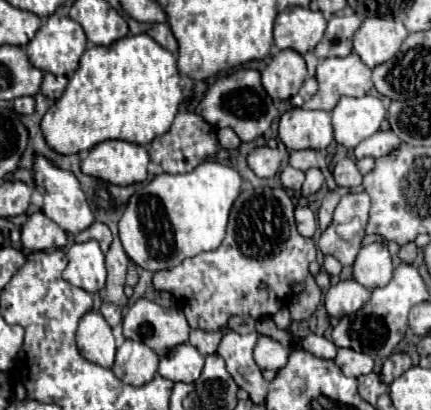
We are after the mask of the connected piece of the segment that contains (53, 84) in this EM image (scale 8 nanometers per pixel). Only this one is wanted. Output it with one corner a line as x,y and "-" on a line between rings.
45,74
43,82
41,82
41,94
51,98
51,100
57,100
65,92
65,86
67,86
67,78
65,76

